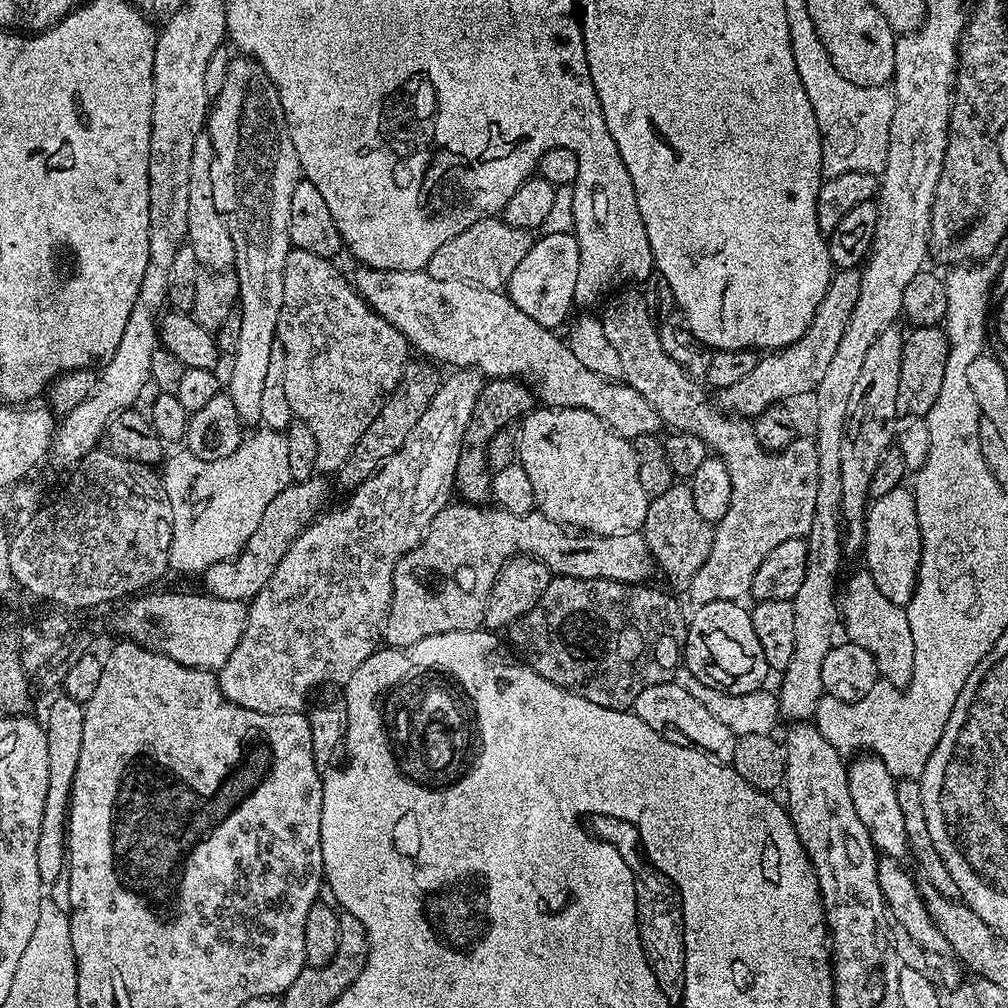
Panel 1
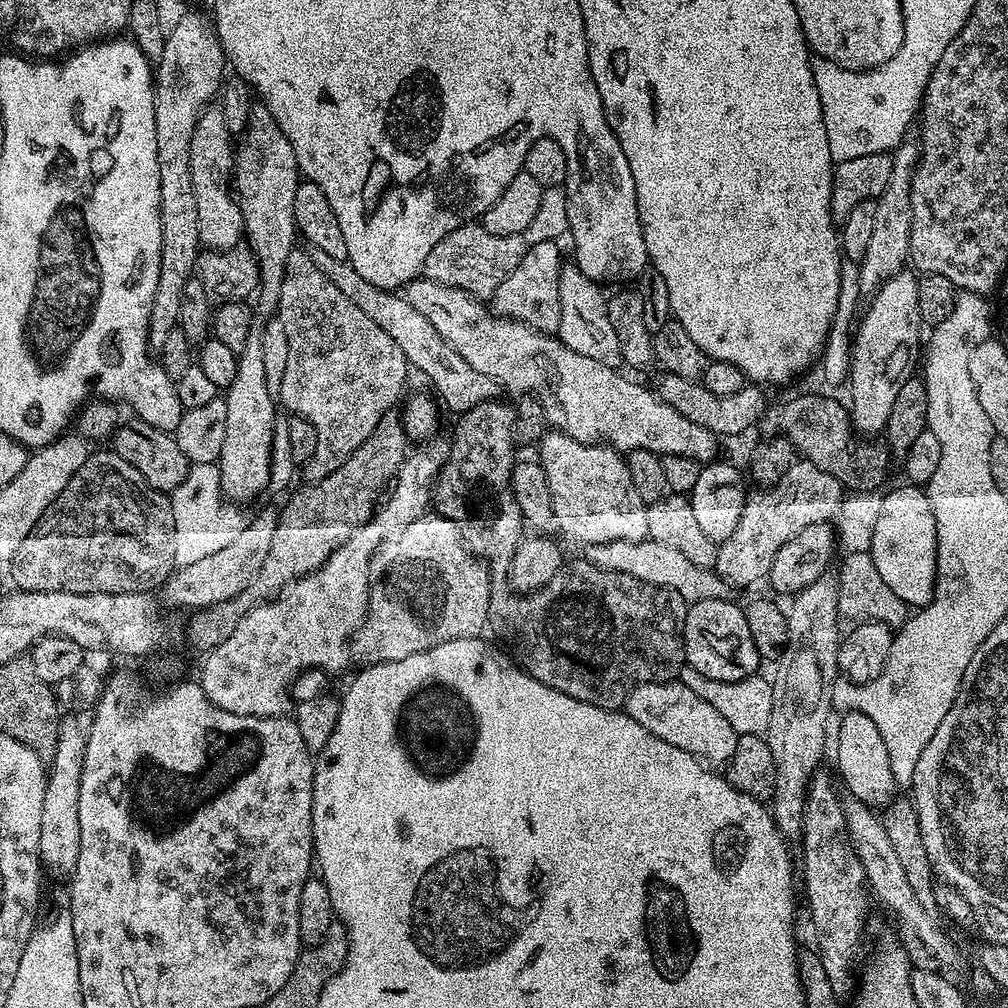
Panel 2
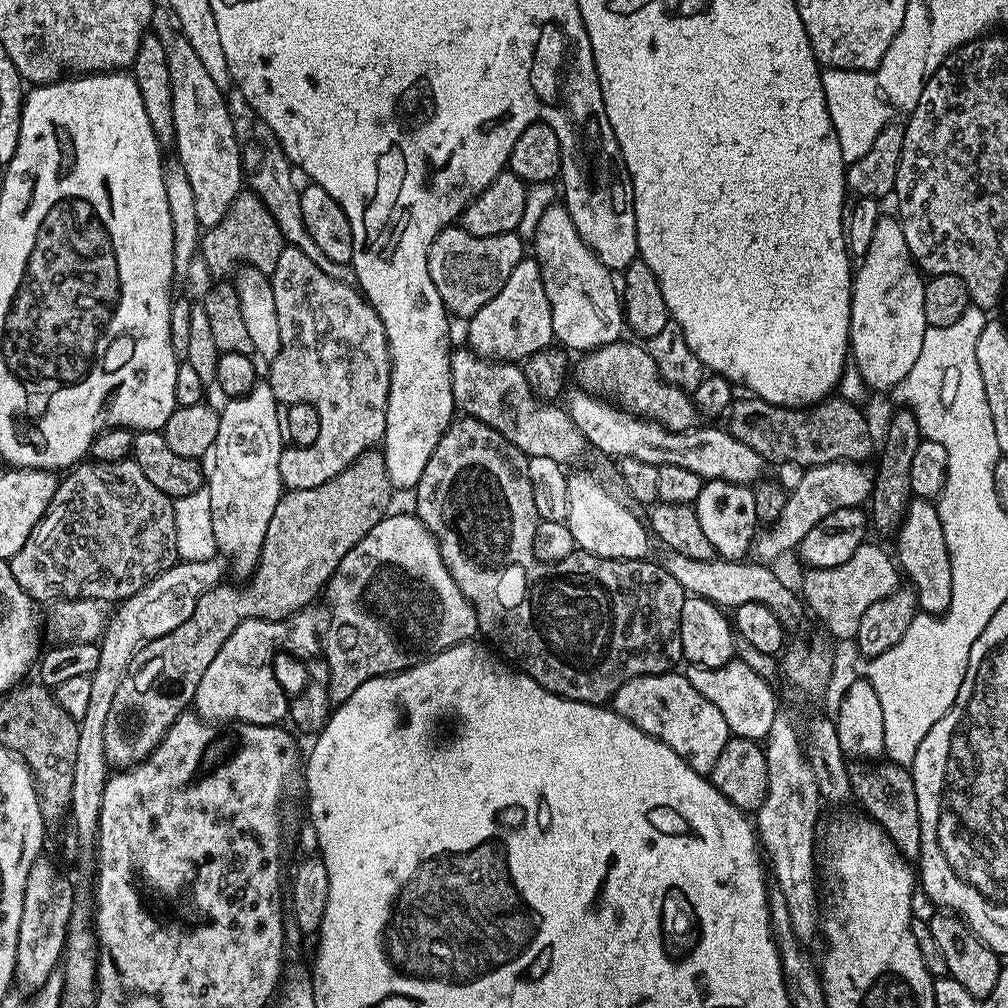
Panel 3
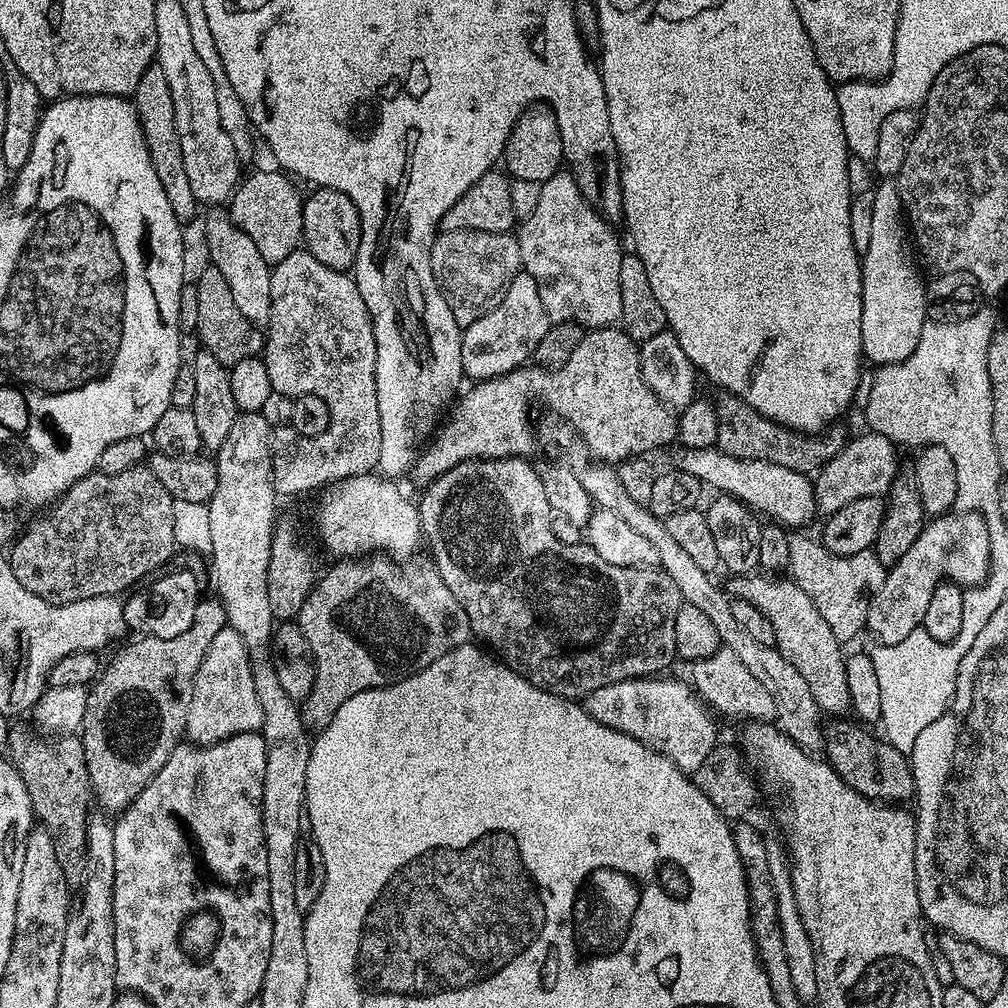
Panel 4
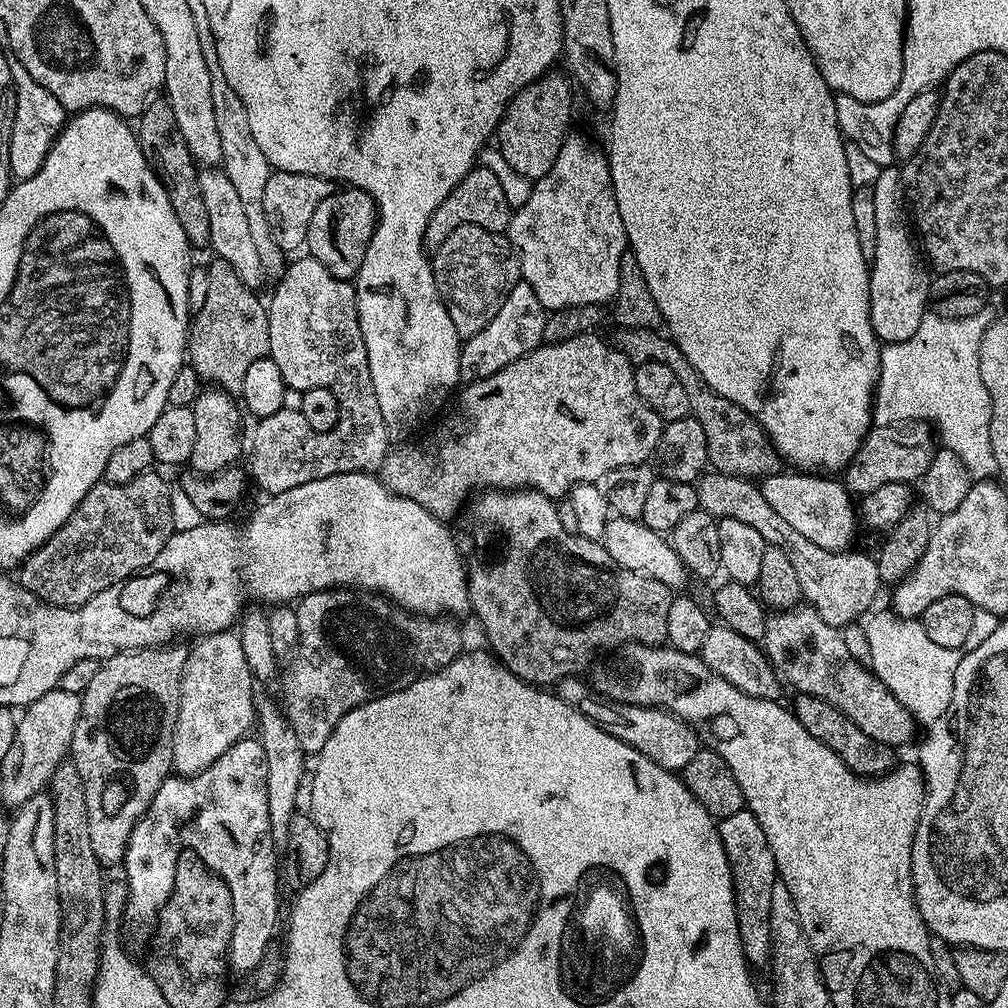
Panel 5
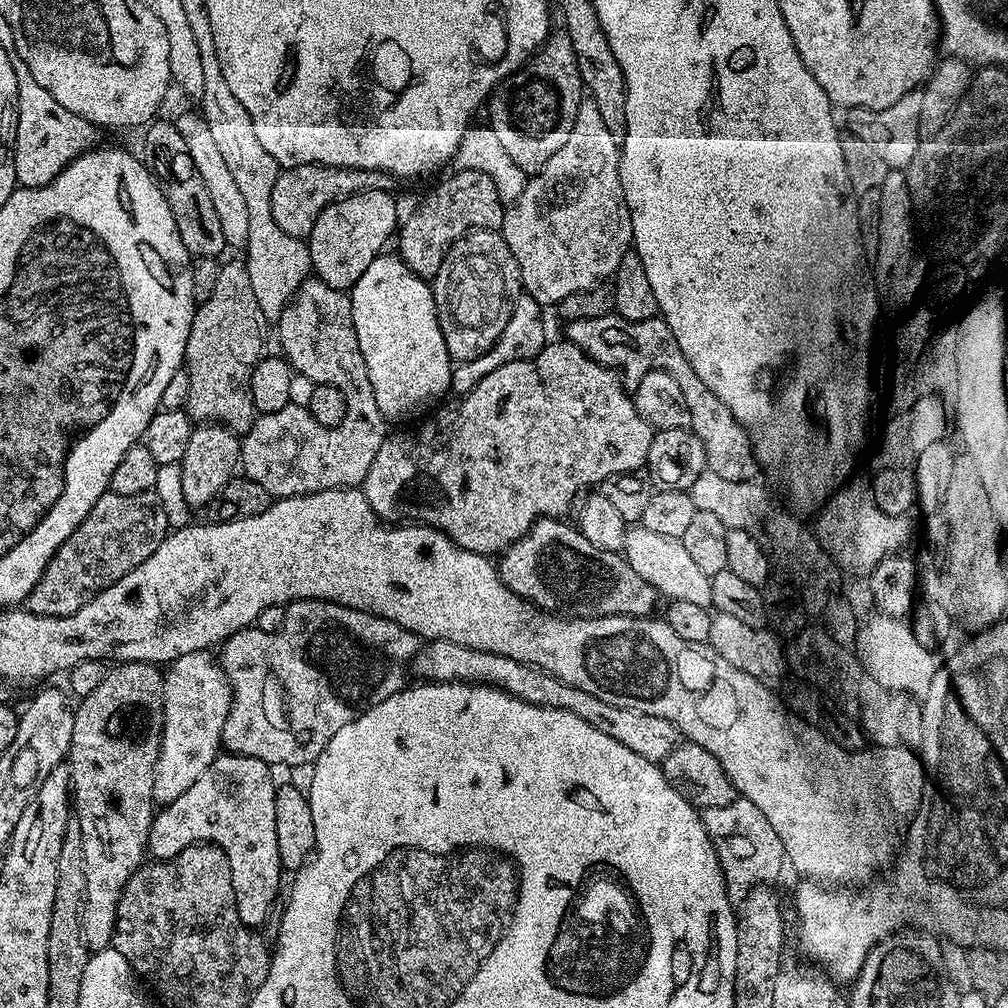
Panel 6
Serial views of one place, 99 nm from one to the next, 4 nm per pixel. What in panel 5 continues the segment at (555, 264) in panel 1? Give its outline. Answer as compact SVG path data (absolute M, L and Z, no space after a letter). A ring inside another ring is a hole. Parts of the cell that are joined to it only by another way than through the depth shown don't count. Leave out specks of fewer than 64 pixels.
M526 283L516 284L514 290L506 294L506 302L502 302L498 314L494 314L494 318L490 318L490 322L486 322L486 326L482 326L478 334L463 341L460 349L461 381L471 382L490 378L490 374L510 366L518 358L539 348L544 343L545 315L546 310L542 302L538 302L538 294L534 294L534 290L530 290Z

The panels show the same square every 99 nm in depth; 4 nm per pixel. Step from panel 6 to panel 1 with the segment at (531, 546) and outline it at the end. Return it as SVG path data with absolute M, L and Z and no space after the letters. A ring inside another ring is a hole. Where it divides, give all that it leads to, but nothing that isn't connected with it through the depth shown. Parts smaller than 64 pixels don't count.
M511 376L492 378L485 383L483 390L478 394L474 402L474 414L470 418L470 426L464 435L462 442L462 454L458 454L458 470L456 471L456 487L461 501L473 506L480 506L492 495L492 473L489 468L489 444L497 433L503 433L509 426L515 425L525 414L533 411L534 393L523 380ZM556 576L554 586L545 590L537 604L526 615L512 623L511 627L507 629L506 635L512 639L513 645L511 644L511 647L522 657L523 663L534 669L538 674L542 674L542 678L546 678L546 682L554 682L554 686L562 686L566 690L578 694L578 698L586 698L586 702L595 702L597 706L631 709L632 704L638 698L638 694L642 694L642 690L646 690L646 686L667 684L675 677L677 668L681 667L684 655L686 612L684 616L679 602L670 593L663 592L660 588L647 588L648 586L644 582L623 584L617 580L583 580L569 576Z

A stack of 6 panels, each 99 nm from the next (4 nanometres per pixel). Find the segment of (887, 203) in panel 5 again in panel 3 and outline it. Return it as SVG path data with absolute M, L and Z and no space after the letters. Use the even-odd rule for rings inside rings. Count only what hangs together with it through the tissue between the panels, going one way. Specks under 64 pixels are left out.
M881 215L878 226L874 226L870 250L866 250L854 272L848 327L850 360L854 368L856 364L866 387L876 392L894 390L910 374L929 327L924 313L925 283L910 254L910 246L906 246L906 234L899 219L895 215Z

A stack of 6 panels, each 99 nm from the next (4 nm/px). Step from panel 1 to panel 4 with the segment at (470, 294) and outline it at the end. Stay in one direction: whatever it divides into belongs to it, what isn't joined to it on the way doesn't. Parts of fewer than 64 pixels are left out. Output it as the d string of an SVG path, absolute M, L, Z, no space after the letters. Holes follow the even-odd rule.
M718 447L681 451L678 466L686 474L694 474L701 485L717 488L717 493L735 496L747 508L755 510L761 517L771 518L783 524L785 529L800 530L803 524L818 516L816 489L813 481L805 473L786 470L786 466L774 466L774 462L762 462L750 458L734 458ZM768 516L768 517L767 517Z

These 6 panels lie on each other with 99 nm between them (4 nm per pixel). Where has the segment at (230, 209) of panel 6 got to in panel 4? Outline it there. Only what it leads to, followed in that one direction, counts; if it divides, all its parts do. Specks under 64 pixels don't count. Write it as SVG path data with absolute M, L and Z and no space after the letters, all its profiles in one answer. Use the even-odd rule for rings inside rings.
M213 207L209 212L212 213L204 220L204 240L208 243L208 256L212 259L209 260L211 267L222 270L222 278L226 278L238 310L242 310L242 314L250 318L252 324L267 325L271 308L272 268L264 261L262 254L258 254L258 246L254 246L254 238L243 232L223 207Z

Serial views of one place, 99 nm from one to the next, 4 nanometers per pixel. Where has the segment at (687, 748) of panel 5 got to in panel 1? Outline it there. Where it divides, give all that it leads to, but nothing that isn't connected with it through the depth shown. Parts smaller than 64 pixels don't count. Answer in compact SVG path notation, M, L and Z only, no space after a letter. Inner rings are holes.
M674 682L646 686L646 690L638 694L631 711L635 712L638 718L642 718L642 722L646 722L650 730L654 730L671 744L699 748L711 760L716 760L719 764L731 765L737 736L720 719L714 718L714 714L710 714L710 710L706 710L706 706L698 702L698 698L682 690L682 686Z

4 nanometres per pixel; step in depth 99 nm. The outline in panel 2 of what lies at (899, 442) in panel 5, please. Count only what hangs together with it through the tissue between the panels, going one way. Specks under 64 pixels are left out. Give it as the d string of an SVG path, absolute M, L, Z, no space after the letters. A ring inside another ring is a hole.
M797 459L773 488L753 491L744 501L742 518L738 518L738 530L734 530L734 534L718 547L715 572L733 589L748 588L760 579L763 581L778 550L806 526L831 521L845 497L841 482L834 478L834 474L818 470L818 466L806 459Z

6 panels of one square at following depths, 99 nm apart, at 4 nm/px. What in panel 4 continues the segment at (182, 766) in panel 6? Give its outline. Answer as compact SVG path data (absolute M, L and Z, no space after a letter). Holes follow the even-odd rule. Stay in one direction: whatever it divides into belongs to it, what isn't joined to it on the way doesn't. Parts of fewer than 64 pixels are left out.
M226 626L218 630L214 642L210 642L206 650L206 658L202 658L202 666L198 666L198 674L194 678L194 698L190 698L184 727L187 739L197 746L216 744L234 734L260 732L263 726L262 702L258 700L258 690L254 688L246 642L242 642L238 630Z

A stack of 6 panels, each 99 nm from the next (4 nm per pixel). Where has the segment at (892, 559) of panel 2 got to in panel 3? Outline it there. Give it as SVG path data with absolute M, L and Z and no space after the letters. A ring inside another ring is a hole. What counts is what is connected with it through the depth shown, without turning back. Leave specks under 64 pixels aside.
M913 498L908 502L908 508L904 512L904 521L894 533L896 539L896 552L894 560L899 571L903 573L910 583L912 592L916 595L916 602L921 613L929 616L938 616L948 609L950 594L952 593L952 575L950 574L950 554L946 546L946 538L942 534L942 522L938 518L938 510L931 500Z

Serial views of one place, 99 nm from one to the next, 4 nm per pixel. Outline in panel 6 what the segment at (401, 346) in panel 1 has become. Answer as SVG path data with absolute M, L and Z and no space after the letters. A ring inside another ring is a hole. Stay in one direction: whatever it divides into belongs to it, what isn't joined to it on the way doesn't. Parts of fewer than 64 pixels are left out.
M315 278L305 280L303 286L295 293L291 303L277 317L278 338L283 355L293 371L308 378L309 383L332 385L342 391L346 399L346 418L338 422L338 426L324 428L304 428L304 436L308 436L308 444L312 444L312 456L304 456L304 460L252 460L252 452L240 450L239 467L248 464L243 475L258 482L262 490L266 490L273 498L282 496L305 496L318 490L331 488L354 488L363 485L366 474L370 470L370 462L378 455L378 446L382 446L386 435L386 421L378 410L378 402L374 402L374 386L370 386L369 370L358 344L357 331L354 330L352 299L343 290L334 286L326 286L326 282Z

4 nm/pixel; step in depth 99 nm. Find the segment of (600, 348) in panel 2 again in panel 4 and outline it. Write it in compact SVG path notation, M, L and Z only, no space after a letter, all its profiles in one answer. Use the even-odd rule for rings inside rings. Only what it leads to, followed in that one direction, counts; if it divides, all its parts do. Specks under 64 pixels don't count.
M571 171L556 172L541 184L538 206L522 220L518 239L523 271L538 282L538 295L552 324L574 323L584 330L620 324L622 289L618 287L618 274L625 253L612 228L586 202Z

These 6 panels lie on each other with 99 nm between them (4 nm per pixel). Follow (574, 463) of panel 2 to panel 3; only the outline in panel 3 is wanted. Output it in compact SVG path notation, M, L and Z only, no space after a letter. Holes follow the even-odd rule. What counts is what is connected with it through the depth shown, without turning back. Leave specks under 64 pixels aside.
M572 472L568 478L568 518L567 526L574 536L576 548L589 552L592 556L601 556L607 560L642 560L649 555L648 538L650 532L643 519L639 520L602 481L588 472Z

